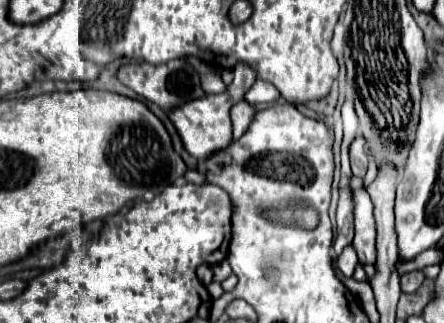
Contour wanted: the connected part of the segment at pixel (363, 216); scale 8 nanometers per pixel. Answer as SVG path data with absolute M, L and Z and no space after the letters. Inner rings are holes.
M356 179L350 181L352 201L354 201L354 238L352 247L358 253L362 265L376 261L376 229L372 215L372 201L366 189L356 189Z

